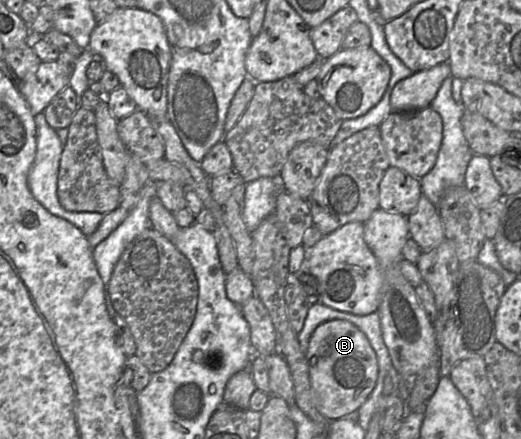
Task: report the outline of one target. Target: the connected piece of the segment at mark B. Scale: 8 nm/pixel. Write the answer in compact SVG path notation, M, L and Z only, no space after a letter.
M334 319L320 324L310 337L306 359L315 406L329 421L355 413L376 386L376 353L366 335L349 321Z

